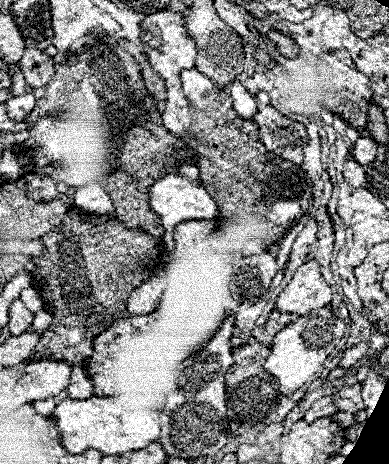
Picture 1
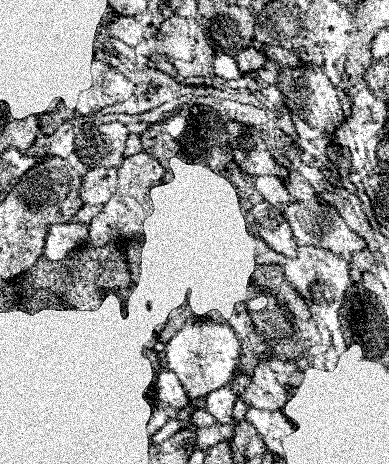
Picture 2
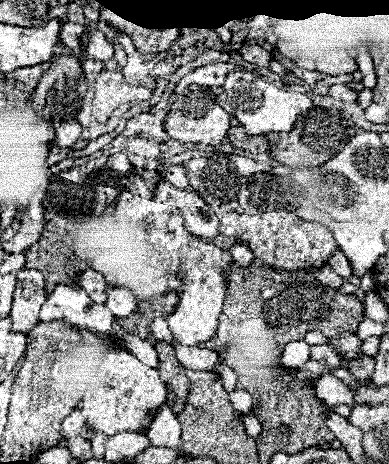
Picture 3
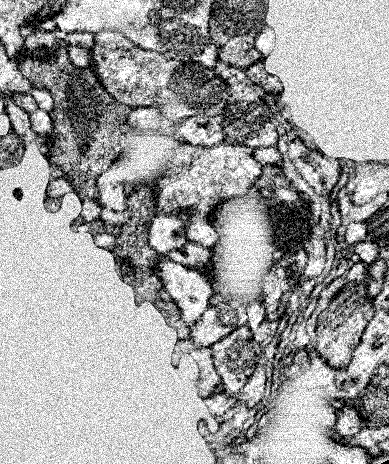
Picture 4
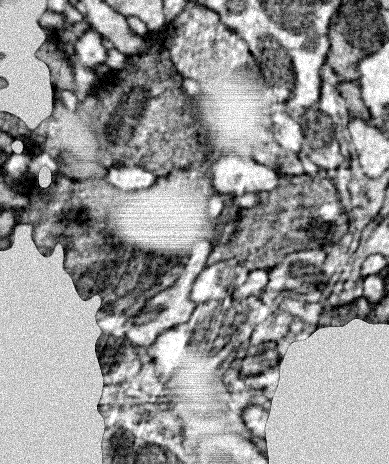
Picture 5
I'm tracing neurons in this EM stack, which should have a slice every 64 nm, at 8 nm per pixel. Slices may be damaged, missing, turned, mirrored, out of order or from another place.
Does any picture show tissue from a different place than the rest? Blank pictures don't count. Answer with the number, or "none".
none

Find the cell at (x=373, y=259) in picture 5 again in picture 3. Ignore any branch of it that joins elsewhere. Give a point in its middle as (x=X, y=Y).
(x=68, y=134)

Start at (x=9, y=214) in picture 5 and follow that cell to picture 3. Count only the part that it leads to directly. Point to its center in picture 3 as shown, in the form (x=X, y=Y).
(x=153, y=458)

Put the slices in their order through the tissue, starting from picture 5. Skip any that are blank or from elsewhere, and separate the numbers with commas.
5, 1, 2, 4, 3

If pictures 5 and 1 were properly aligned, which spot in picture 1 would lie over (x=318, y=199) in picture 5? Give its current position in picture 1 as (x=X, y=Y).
(x=272, y=218)

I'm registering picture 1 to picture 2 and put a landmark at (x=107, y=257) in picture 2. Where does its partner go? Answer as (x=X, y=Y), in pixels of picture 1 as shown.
(x=139, y=251)

